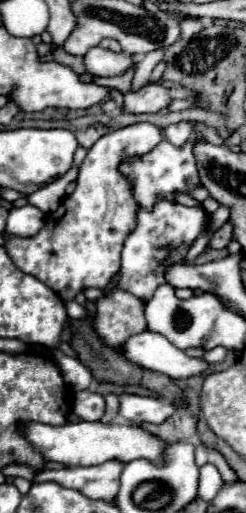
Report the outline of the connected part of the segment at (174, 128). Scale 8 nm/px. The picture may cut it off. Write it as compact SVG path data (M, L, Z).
M181 121L181 123L175 123L175 125L165 127L167 139L169 139L173 145L177 145L177 147L181 147L181 145L189 139L191 133L193 133L193 123L189 123L189 121Z

